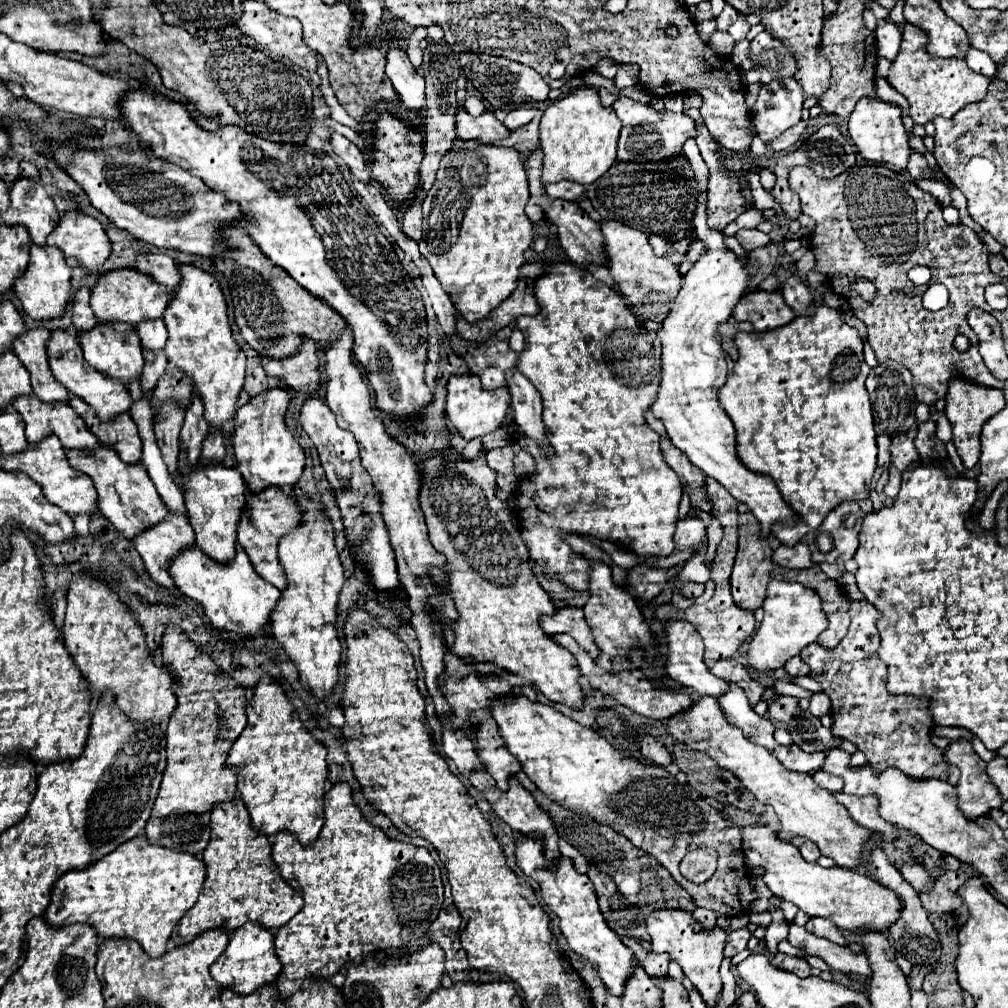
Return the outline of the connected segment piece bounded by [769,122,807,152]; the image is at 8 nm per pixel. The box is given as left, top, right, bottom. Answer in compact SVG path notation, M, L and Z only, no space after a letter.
M799 122L797 126L793 126L793 128L789 128L787 132L783 132L783 136L779 136L779 138L775 138L769 146L771 146L771 150L775 150L775 152L785 152L785 150L791 150L797 142L799 142L799 138L801 138L801 134L803 134L803 128L805 128L807 124L805 122Z

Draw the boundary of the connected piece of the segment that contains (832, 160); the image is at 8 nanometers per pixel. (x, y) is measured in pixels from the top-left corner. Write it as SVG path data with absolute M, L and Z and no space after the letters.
M831 124L821 126L815 134L811 134L807 140L803 140L793 152L787 152L787 154L783 154L783 156L777 160L775 170L773 170L777 182L775 182L775 186L773 186L773 190L771 190L771 194L773 194L773 198L781 204L781 208L785 210L785 214L787 214L791 220L795 220L795 218L799 218L799 214L801 214L799 202L791 202L791 196L783 196L783 184L787 184L787 174L789 174L789 170L791 170L795 164L805 164L805 166L813 168L813 172L815 172L819 178L835 178L835 176L843 174L849 166L853 166L855 160L857 160L857 152L855 152L855 146L851 144L851 140L849 140L845 134L841 134L841 130L839 130L837 126L831 126Z

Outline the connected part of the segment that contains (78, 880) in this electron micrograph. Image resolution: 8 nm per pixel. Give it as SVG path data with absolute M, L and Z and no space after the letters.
M135 836L135 840L129 840L127 844L123 844L123 848L111 852L111 856L105 856L97 864L91 864L91 868L71 870L63 874L63 880L53 886L51 904L45 910L43 918L53 928L67 924L89 924L91 928L95 928L99 938L129 938L139 942L151 958L161 958L167 952L169 934L179 924L183 914L197 902L203 880L205 864L197 856L173 852L157 844L149 844L145 836Z

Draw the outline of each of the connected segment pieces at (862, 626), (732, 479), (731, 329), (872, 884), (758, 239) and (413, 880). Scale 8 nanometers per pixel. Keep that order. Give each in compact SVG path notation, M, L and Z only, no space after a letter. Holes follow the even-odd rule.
M853 600L849 606L851 626L847 636L835 648L809 644L801 660L809 666L809 676L823 686L831 698L833 734L851 740L875 768L895 766L913 778L939 778L957 784L959 770L943 760L943 750L931 742L933 716L925 698L893 696L887 692L887 666L879 660L879 633L875 622L879 610L865 600Z
M689 138L682 149L691 162L700 189L693 223L696 237L707 244L707 250L683 276L683 286L673 302L673 310L667 314L661 330L657 332L657 338L661 342L661 382L651 412L663 420L673 446L687 454L691 464L723 484L733 498L749 506L749 510L761 524L761 534L769 538L771 528L777 522L795 524L799 522L799 516L797 512L793 512L793 508L789 508L785 500L781 500L781 494L771 476L755 474L745 464L741 464L737 456L737 432L733 428L733 422L717 402L717 390L725 384L727 378L727 362L725 352L719 344L717 324L729 320L731 310L741 300L759 264L751 264L749 258L741 260L723 244L721 232L709 229L706 212L708 167L694 138Z
M725 322L718 326L718 331L721 336L723 336L723 348L725 348L725 352L733 358L733 360L737 360L737 350L735 350L735 346L733 346L733 334L737 332L737 330L741 330L744 332L751 332L753 331L752 325L749 322ZM751 329L751 330L750 330Z
M721 806L721 816L729 822L741 828L741 844L745 852L745 864L749 870L763 868L763 882L767 888L783 898L793 902L799 910L803 910L809 916L821 916L837 924L841 930L881 930L885 932L897 918L901 902L895 892L881 886L873 878L847 870L847 868L821 868L819 864L809 864L803 860L801 852L781 838L777 838L777 832L761 824L761 816L755 812L739 810L733 806Z
M743 228L743 230L739 230L739 232L735 234L735 238L737 238L739 244L743 246L743 250L747 250L747 252L751 252L751 250L755 250L755 248L759 248L759 246L765 246L765 244L771 240L769 234L763 234L763 232L759 232L757 228L753 228L753 230Z
M335 784L324 796L325 821L319 838L309 848L303 848L295 836L281 832L273 844L273 862L287 884L299 884L305 906L275 934L275 952L283 964L277 978L277 990L283 1000L301 990L301 982L307 978L327 980L355 958L367 956L379 950L397 950L423 938L429 926L435 922L443 904L441 870L431 858L427 848L397 842L385 836L385 832L369 824L351 798L349 784Z

